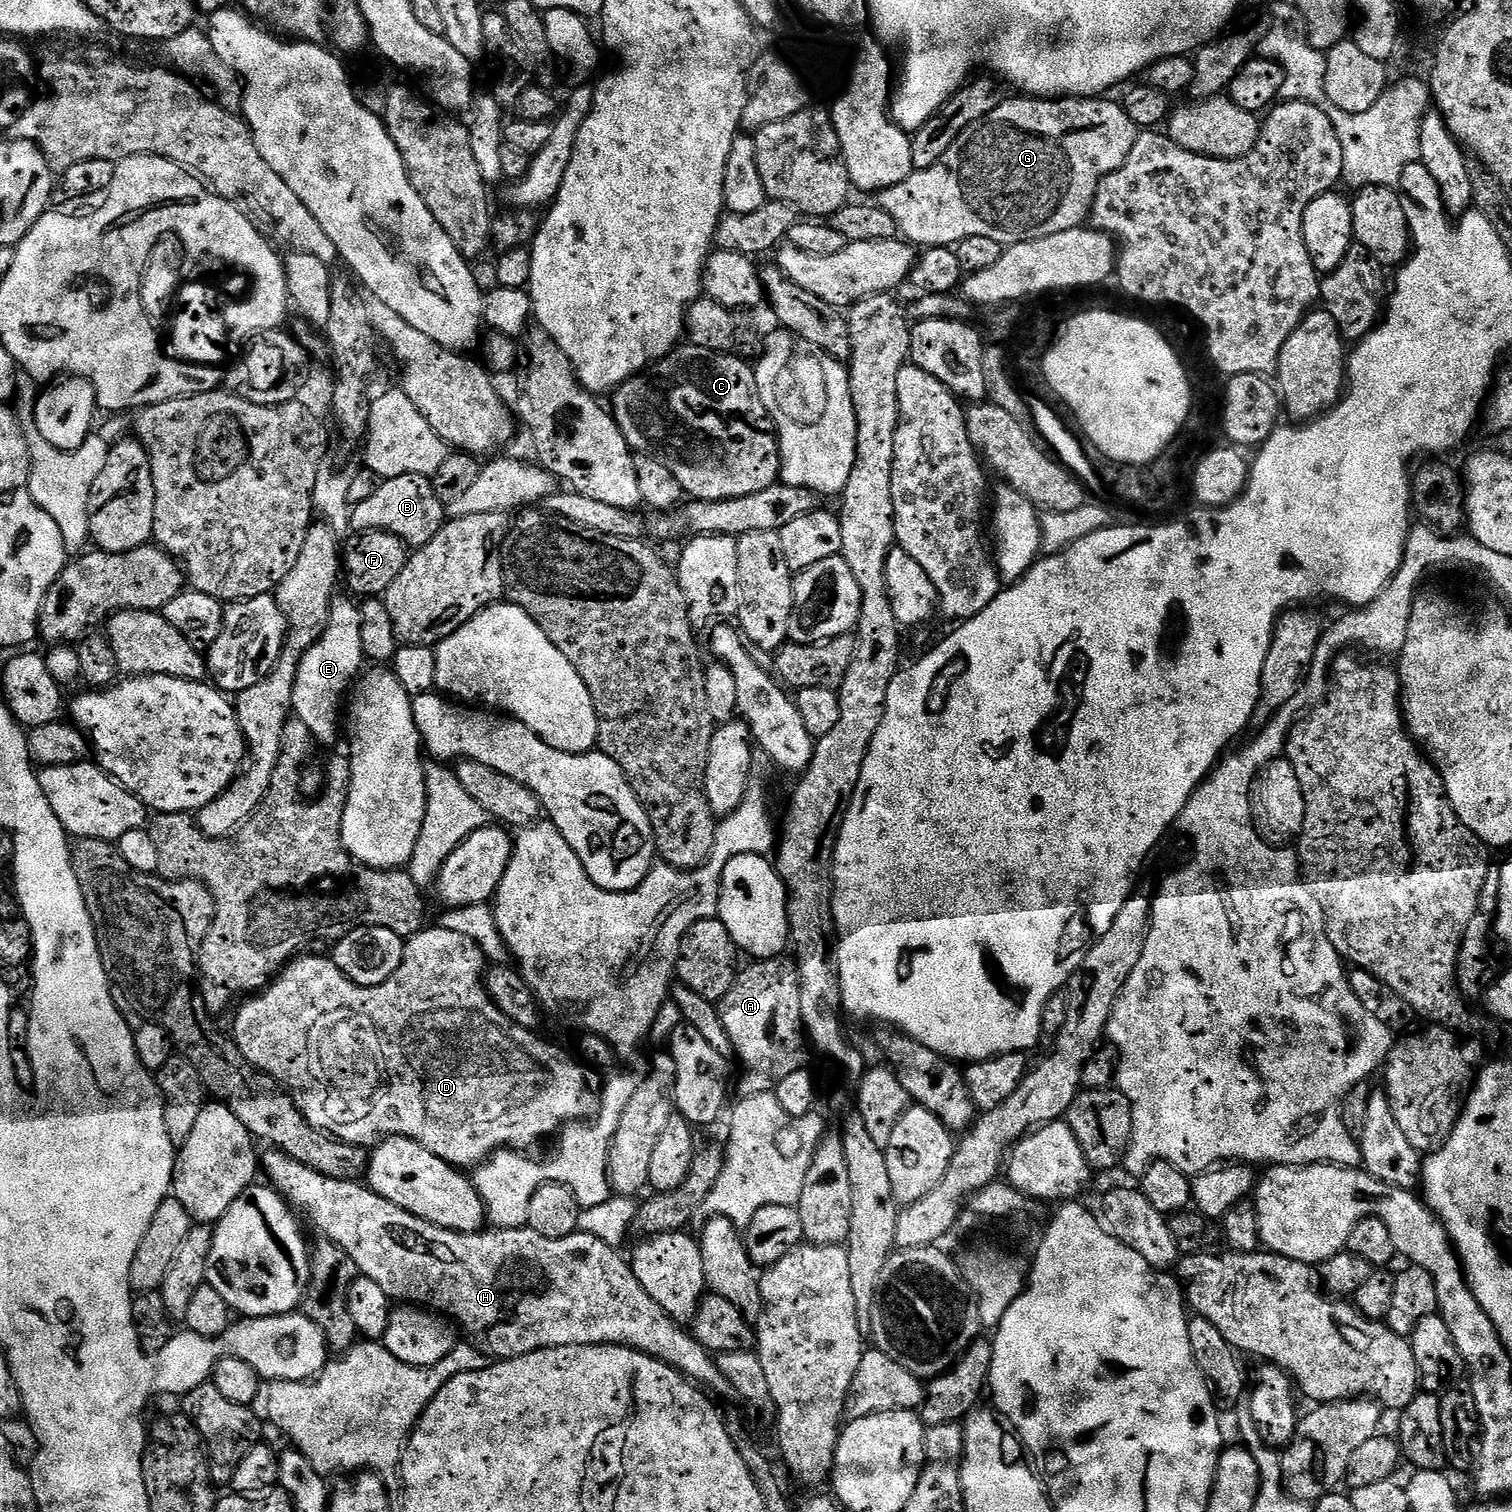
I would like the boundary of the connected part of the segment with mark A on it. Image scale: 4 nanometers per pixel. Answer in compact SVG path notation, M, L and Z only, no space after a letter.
M786 957L756 960L746 970L741 969L734 986L718 1004L733 1051L747 1070L738 1088L741 1099L754 1094L775 1093L786 1077L805 1069L808 1064L800 975L795 959Z

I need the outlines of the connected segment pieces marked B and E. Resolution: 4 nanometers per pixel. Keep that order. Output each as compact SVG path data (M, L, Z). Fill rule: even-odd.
M418 473L385 479L378 490L366 498L366 502L355 505L350 512L351 527L356 527L360 532L393 532L412 550L426 546L426 542L430 542L445 523L445 501L438 498L431 479Z
M348 600L333 601L326 630L318 642L303 656L295 680L293 713L308 728L317 743L330 744L338 734L344 697L363 671L366 657L362 642L362 613L359 605ZM362 664L364 665L362 666Z

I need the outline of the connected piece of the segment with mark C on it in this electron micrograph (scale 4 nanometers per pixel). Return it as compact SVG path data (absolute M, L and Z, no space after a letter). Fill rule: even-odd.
M687 342L681 343L673 348L671 352L666 353L662 359L651 365L650 370L645 371L643 374L634 375L625 384L620 385L619 388L615 389L612 398L612 404L610 403L611 411L615 415L618 426L623 430L629 446L633 450L655 450L659 453L668 467L671 468L674 478L678 478L678 482L689 497L697 500L742 498L746 494L758 494L760 487L765 488L777 483L780 479L780 441L776 438L772 415L768 413L760 397L753 365L751 363L748 365L746 361L739 360L736 354L706 350L702 346L694 346Z

